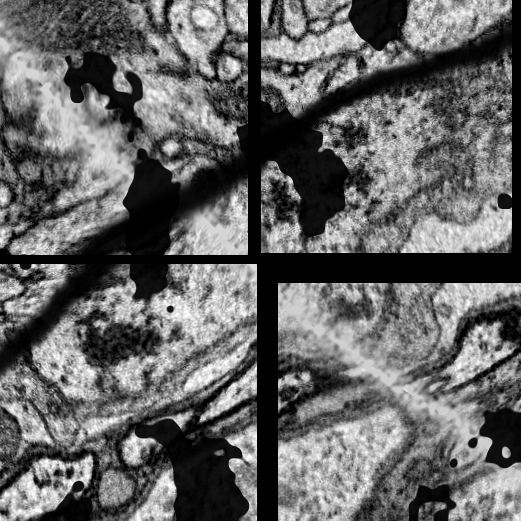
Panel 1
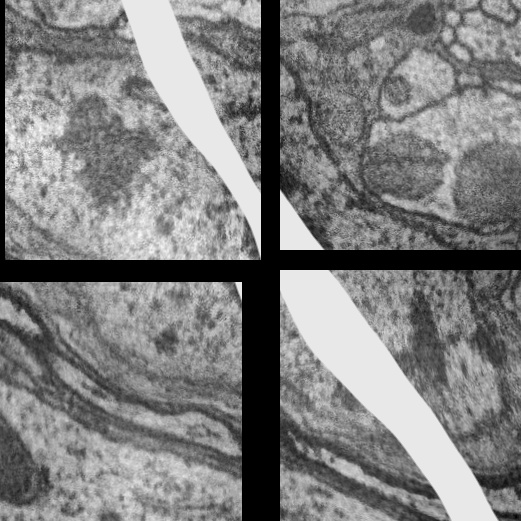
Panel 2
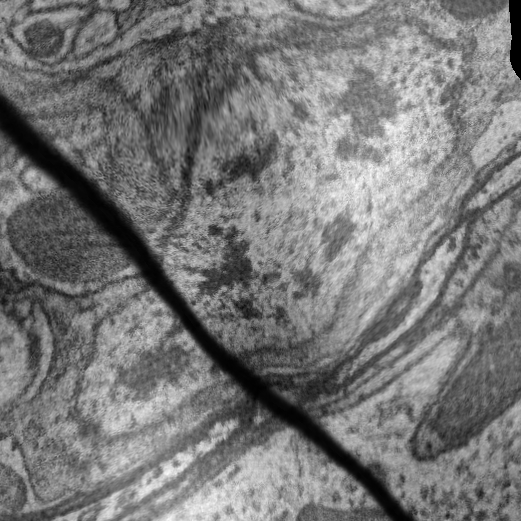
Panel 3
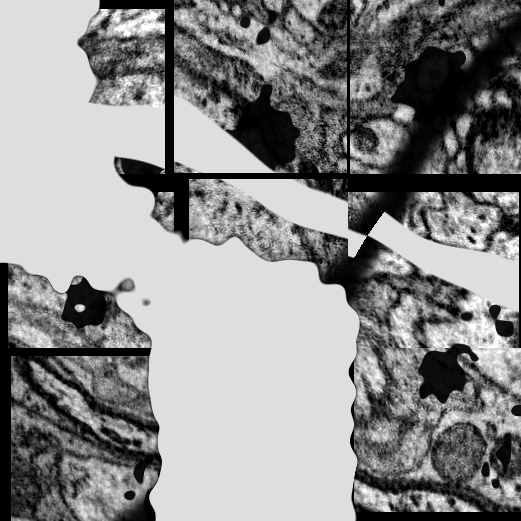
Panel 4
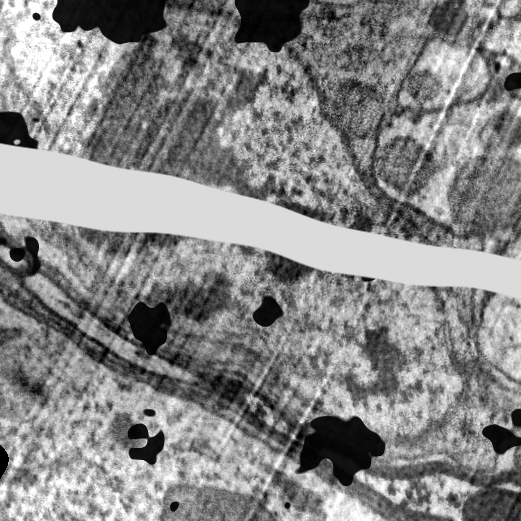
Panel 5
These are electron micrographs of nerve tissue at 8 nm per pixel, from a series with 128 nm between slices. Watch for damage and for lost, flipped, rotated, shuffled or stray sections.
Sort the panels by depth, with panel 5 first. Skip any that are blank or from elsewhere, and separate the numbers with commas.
5, 2, 3, 4, 1

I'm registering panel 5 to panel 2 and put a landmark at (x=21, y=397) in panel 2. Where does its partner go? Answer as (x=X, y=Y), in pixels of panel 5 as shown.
(x=64, y=352)

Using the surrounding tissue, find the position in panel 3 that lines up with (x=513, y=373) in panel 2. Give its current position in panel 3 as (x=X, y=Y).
(x=71, y=416)

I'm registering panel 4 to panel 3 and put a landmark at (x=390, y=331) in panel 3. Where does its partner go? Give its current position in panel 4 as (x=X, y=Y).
(x=63, y=397)

